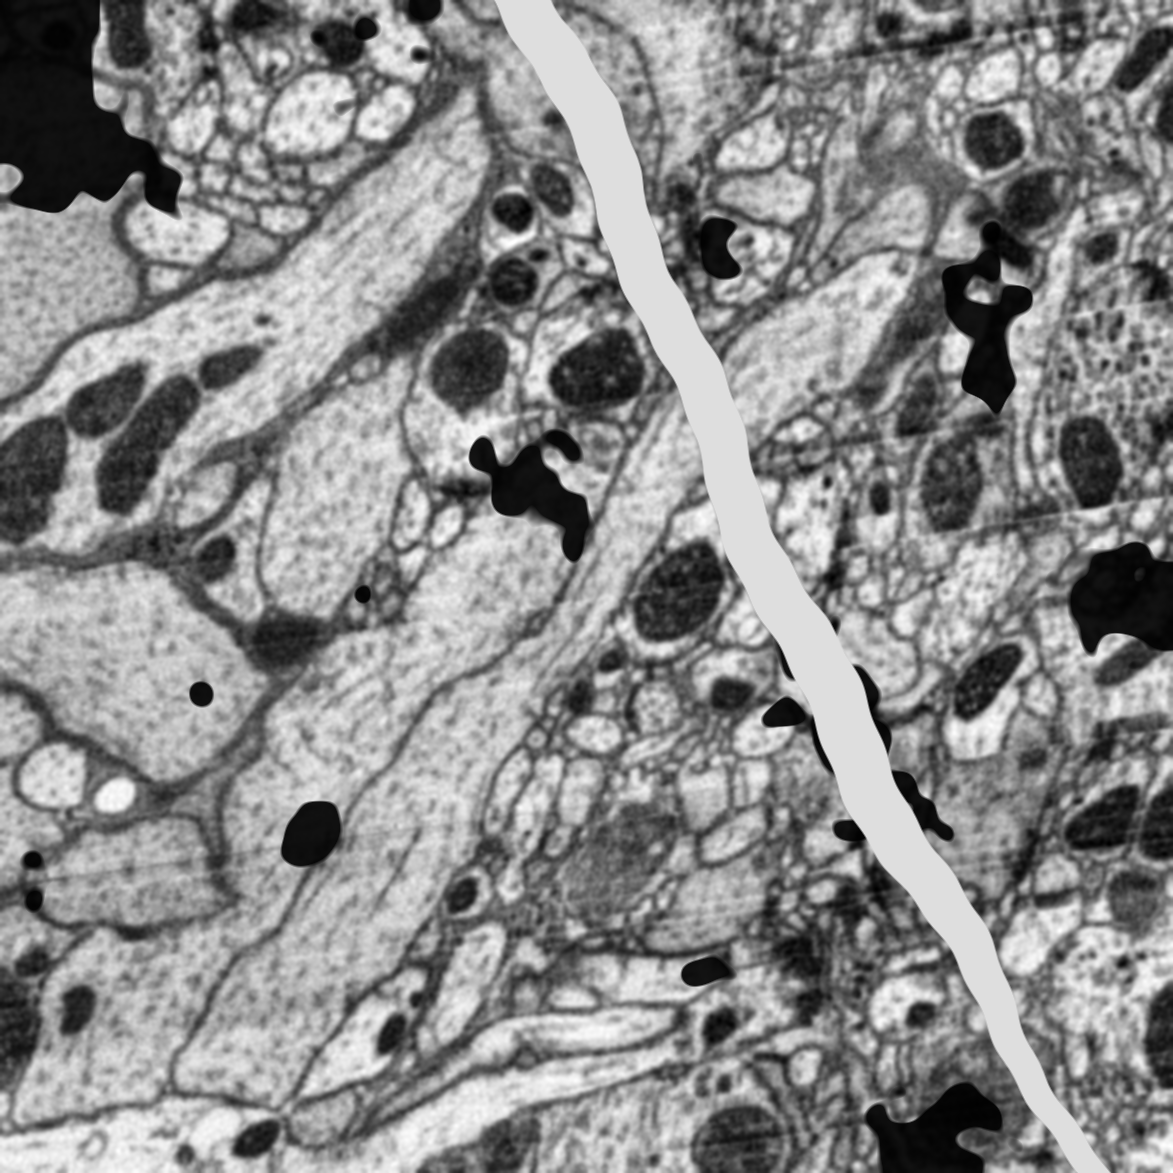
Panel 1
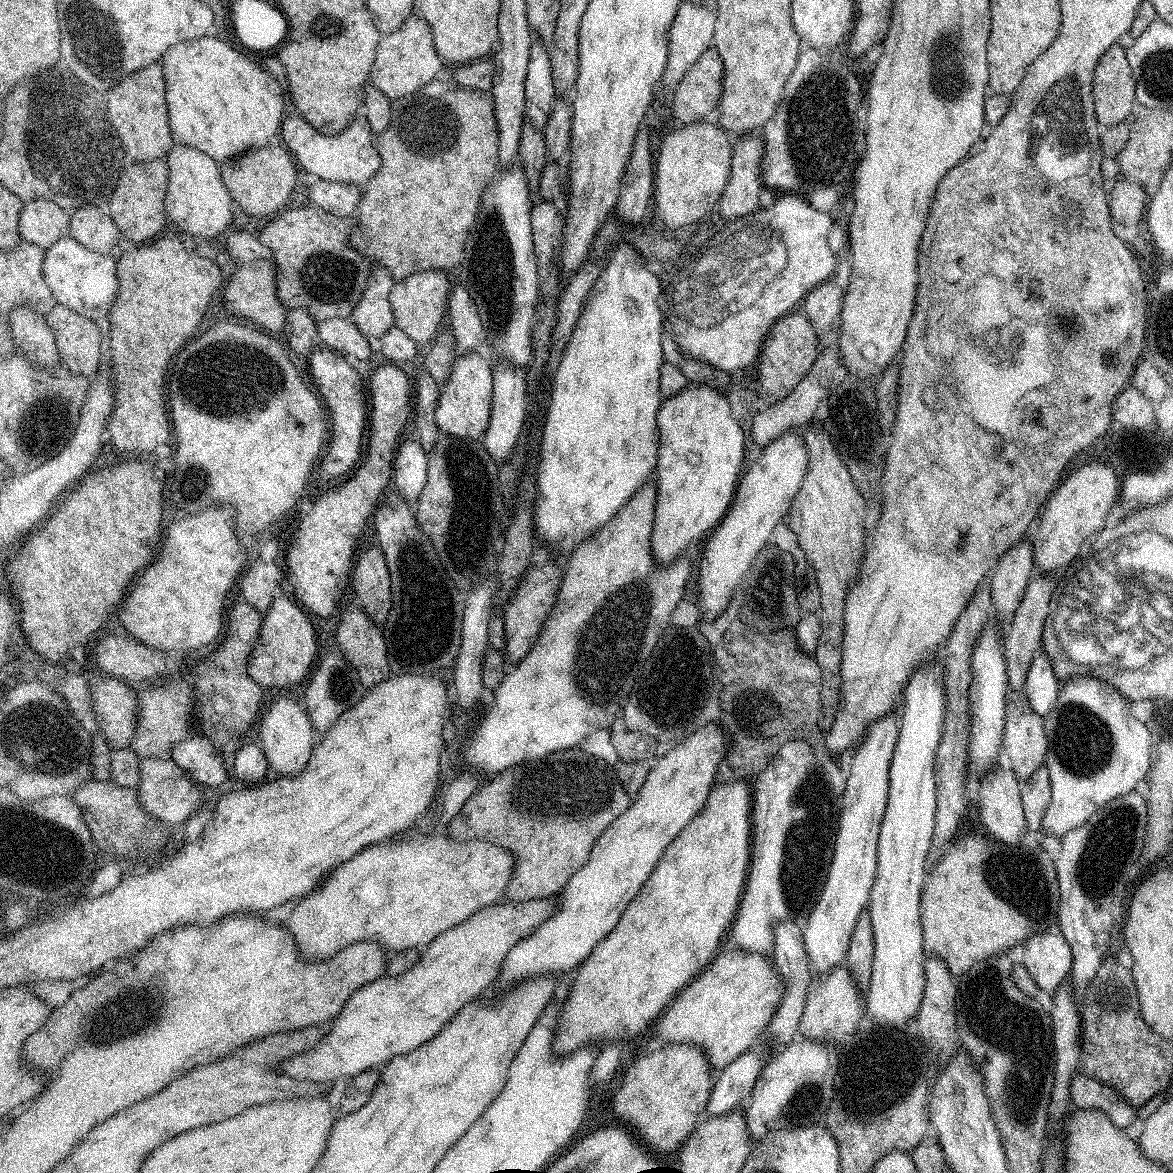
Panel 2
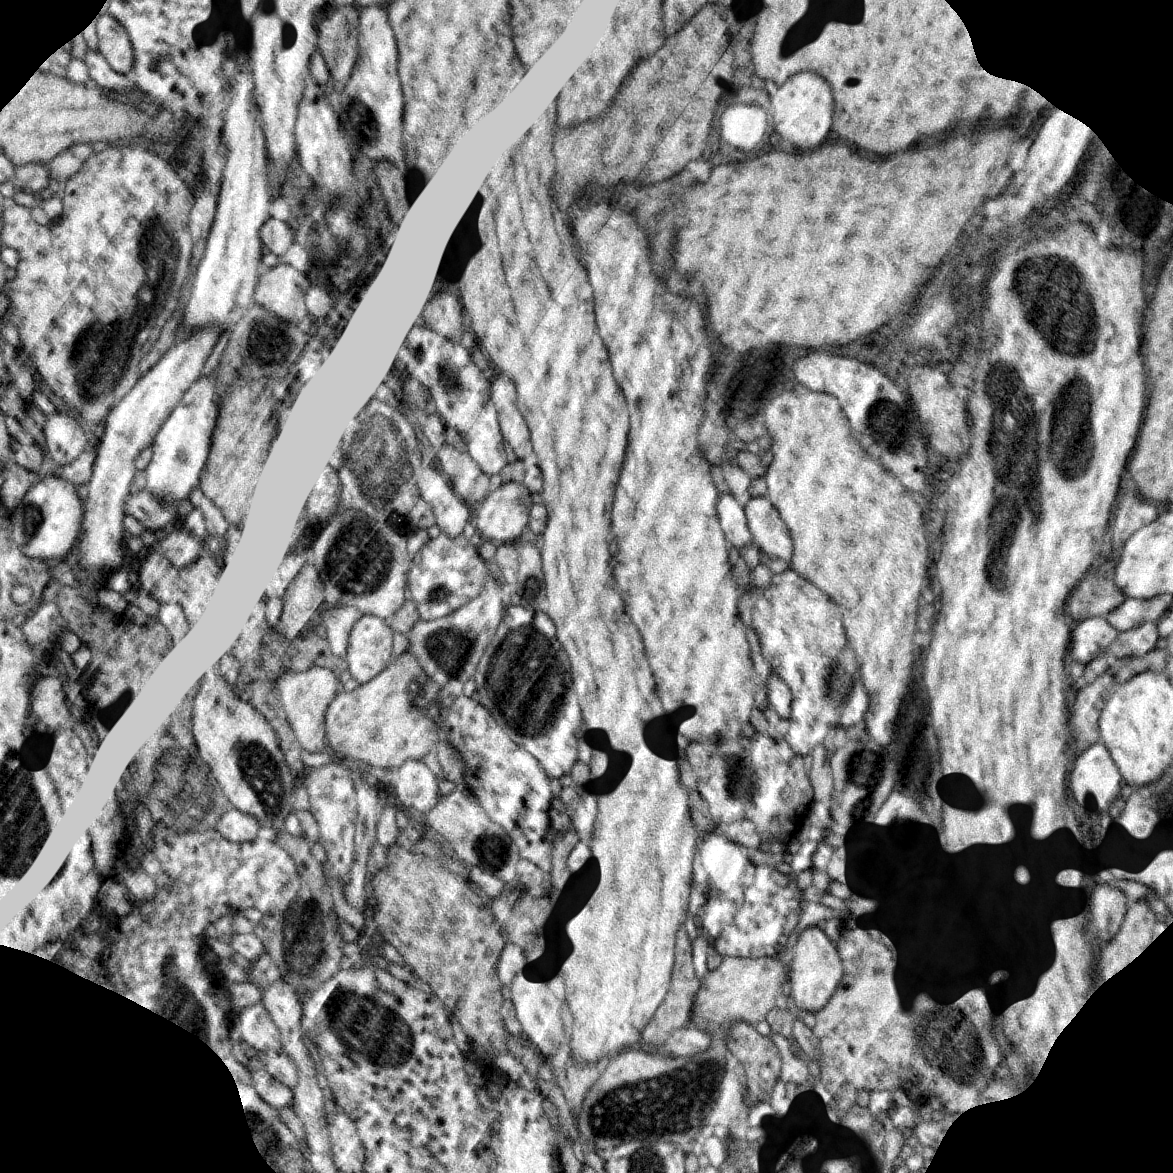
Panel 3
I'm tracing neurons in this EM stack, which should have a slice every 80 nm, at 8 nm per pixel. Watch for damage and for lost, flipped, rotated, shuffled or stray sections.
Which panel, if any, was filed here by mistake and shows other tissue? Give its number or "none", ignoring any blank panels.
2

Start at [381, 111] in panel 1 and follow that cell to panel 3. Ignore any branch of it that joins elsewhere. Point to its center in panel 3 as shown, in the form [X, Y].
[1094, 782]

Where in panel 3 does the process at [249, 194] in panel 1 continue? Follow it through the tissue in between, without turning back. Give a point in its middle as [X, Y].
[1139, 640]

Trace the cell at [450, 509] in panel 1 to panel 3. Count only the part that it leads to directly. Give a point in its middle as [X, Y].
[732, 515]

